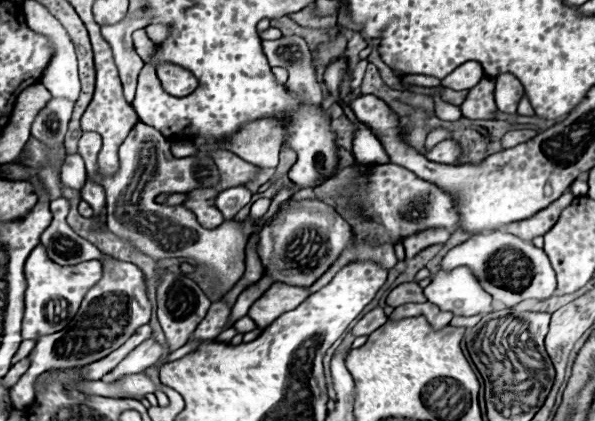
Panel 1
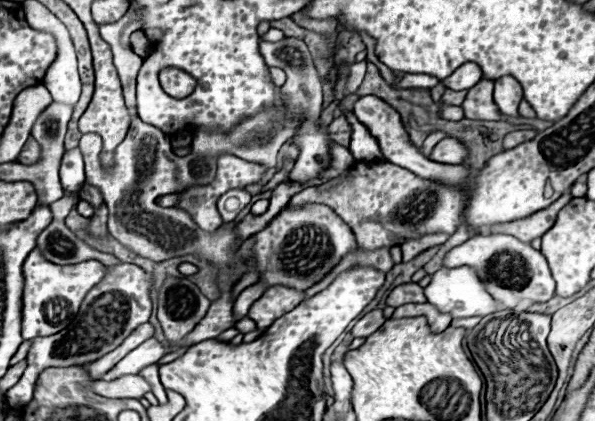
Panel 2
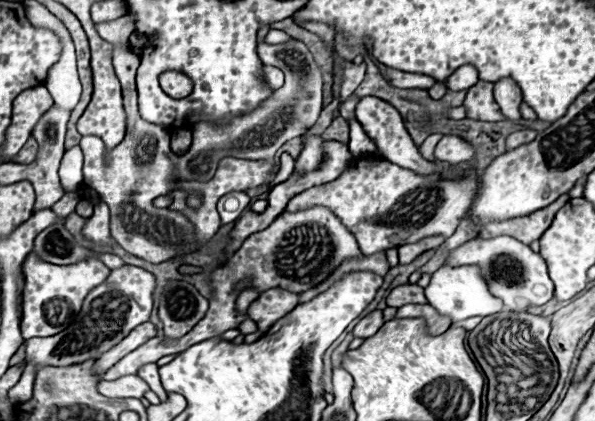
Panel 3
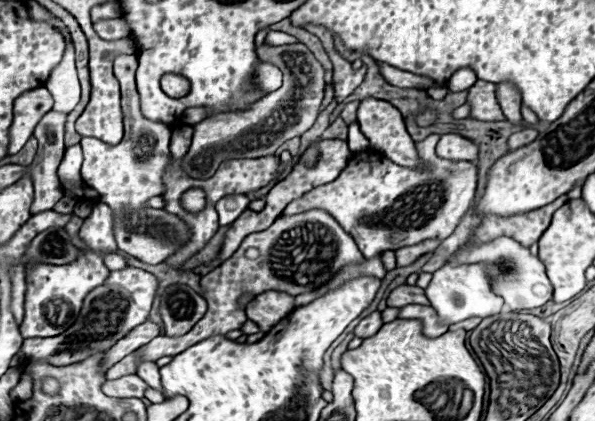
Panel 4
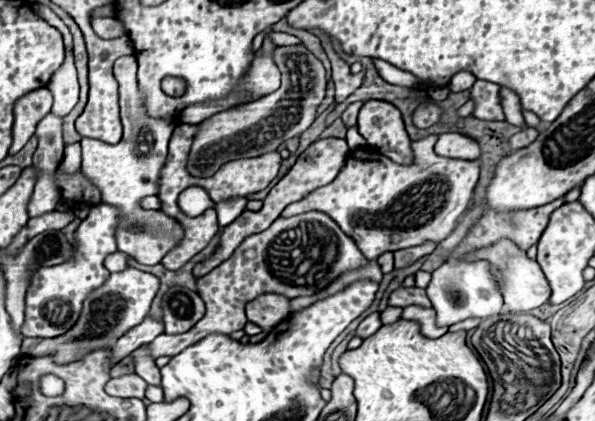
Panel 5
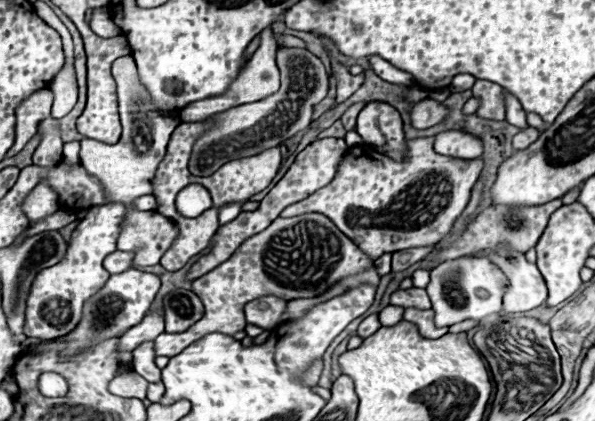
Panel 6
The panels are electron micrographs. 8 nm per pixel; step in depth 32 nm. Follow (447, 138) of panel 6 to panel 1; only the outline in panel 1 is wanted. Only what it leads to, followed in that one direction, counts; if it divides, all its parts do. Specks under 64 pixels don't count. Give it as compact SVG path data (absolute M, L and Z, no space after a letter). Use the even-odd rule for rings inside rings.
M452 138L436 144L436 146L426 154L428 160L438 162L438 164L458 164L458 158L460 158L460 156L462 156L462 150L458 150L458 144L456 144Z

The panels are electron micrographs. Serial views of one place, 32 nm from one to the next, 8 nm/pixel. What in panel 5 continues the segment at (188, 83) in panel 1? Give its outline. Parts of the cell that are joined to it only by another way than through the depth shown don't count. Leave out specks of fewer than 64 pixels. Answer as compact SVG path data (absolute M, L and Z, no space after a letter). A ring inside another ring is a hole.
M164 78L164 80L162 80L162 90L164 90L166 94L170 94L170 96L180 96L180 94L184 94L184 88L186 88L186 84L184 84L184 80L180 80L180 78Z

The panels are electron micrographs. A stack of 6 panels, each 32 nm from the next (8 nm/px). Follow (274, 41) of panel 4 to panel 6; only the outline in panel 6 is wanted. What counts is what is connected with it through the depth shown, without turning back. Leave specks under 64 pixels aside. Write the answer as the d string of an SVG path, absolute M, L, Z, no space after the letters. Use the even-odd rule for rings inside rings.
M274 34L275 40L278 45L285 46L285 47L298 47L307 49L306 43L292 35L285 35L285 34Z

